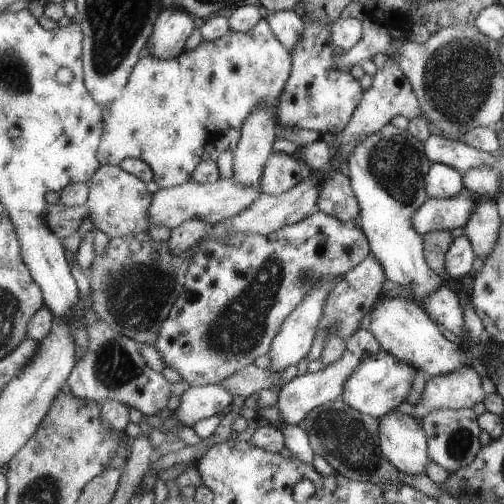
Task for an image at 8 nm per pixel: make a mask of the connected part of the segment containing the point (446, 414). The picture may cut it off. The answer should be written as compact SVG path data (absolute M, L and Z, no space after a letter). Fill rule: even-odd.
M439 408L425 416L420 423L427 432L429 440L429 456L436 464L442 466L447 472L467 468L481 450L481 425L475 410Z

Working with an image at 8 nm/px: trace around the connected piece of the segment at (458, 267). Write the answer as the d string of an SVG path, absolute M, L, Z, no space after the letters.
M466 234L454 239L445 256L445 270L449 279L459 280L473 270L476 254L471 239Z

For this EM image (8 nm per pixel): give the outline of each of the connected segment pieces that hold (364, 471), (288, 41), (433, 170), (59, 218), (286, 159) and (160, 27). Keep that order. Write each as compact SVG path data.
M340 398L313 410L299 425L309 435L315 454L326 459L337 473L351 480L373 482L373 484L381 482L391 484L401 480L402 470L385 458L381 448L381 436L379 436L381 417L375 418L363 414Z
M295 9L269 13L266 19L279 40L291 51L301 42L305 32L305 21Z
M433 163L426 176L428 196L434 199L447 199L459 196L466 189L464 173L443 163Z
M59 202L51 204L47 212L47 222L59 238L73 236L81 228L83 220L90 217L87 204L69 208Z
M271 153L260 186L263 193L281 195L305 180L311 170L295 154Z
M164 8L159 20L157 20L157 24L154 26L153 35L150 36L146 46L149 48L150 54L159 60L175 58L186 50L187 40L191 38L196 27L196 18L193 14L189 14L187 10Z

